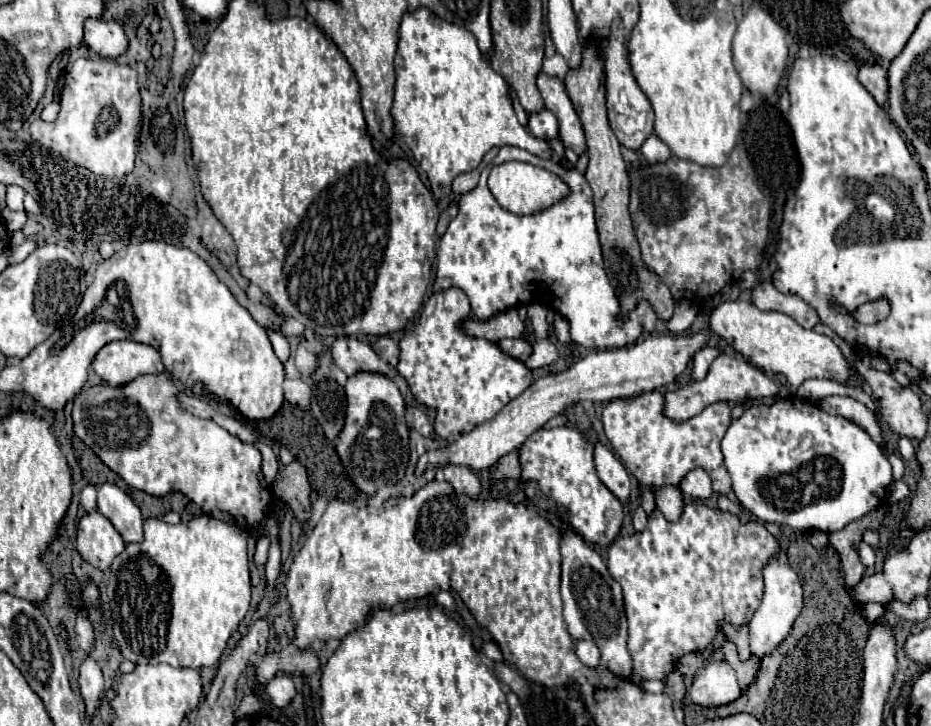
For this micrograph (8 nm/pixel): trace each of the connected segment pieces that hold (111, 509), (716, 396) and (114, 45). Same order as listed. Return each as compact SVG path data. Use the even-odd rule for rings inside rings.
M104 483L98 489L98 511L118 529L126 543L142 541L140 509L122 489L112 483Z
M720 355L714 359L710 365L706 377L702 381L690 381L688 385L666 391L664 393L664 407L662 413L674 421L682 423L688 421L690 417L698 415L704 407L716 403L716 401L744 401L744 399L762 399L762 397L774 397L778 393L778 383L768 377L762 369L754 367L742 357L732 357L732 355Z
M88 19L84 23L84 41L100 57L116 59L128 47L128 39L116 21Z

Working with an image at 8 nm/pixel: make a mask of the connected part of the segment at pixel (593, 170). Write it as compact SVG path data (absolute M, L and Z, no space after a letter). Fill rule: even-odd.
M588 45L584 47L582 65L578 71L568 71L566 79L566 91L570 95L570 101L574 109L578 111L578 117L582 121L584 133L586 133L586 147L588 147L588 169L586 169L586 181L592 187L594 193L594 207L596 207L596 225L600 233L600 245L604 255L604 269L610 279L610 285L616 291L616 297L620 301L620 313L618 317L628 317L632 309L638 307L640 301L648 301L658 315L658 319L668 321L674 311L674 299L670 295L670 289L644 267L640 257L640 247L632 229L630 213L628 213L628 171L626 163L620 153L620 143L616 135L612 133L606 117L606 89L604 89L604 75L602 75L602 61L598 59L598 49Z

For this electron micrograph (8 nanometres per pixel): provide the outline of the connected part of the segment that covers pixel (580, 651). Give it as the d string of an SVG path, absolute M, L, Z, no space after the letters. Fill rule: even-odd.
M578 641L576 643L576 655L586 667L596 667L600 659L600 651L594 641Z

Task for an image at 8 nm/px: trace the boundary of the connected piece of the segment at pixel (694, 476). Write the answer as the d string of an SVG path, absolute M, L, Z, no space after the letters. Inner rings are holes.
M694 469L690 471L682 483L680 483L680 489L682 493L690 495L692 499L710 499L712 497L712 481L710 477L706 475L704 469Z

